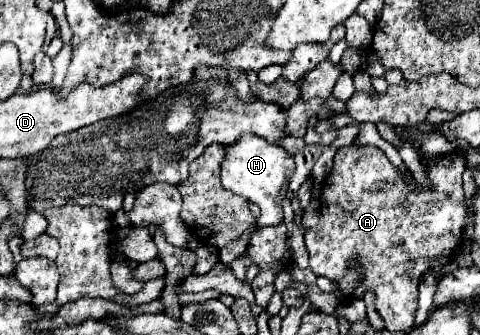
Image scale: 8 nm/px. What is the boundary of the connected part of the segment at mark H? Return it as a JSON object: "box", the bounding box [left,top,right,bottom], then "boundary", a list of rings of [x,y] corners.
{"box":[220,134,294,266],"boundary":[[[242,134],[236,140],[236,146],[226,148],[226,160],[222,162],[222,186],[242,198],[248,198],[260,208],[260,218],[252,230],[248,230],[248,238],[242,238],[240,242],[232,242],[232,246],[224,246],[220,250],[220,262],[224,266],[230,266],[236,256],[246,252],[250,234],[256,228],[262,226],[274,226],[276,222],[282,220],[282,196],[286,196],[288,182],[294,174],[294,158],[282,148],[282,146],[272,146],[268,140],[256,136],[256,134]]]}

